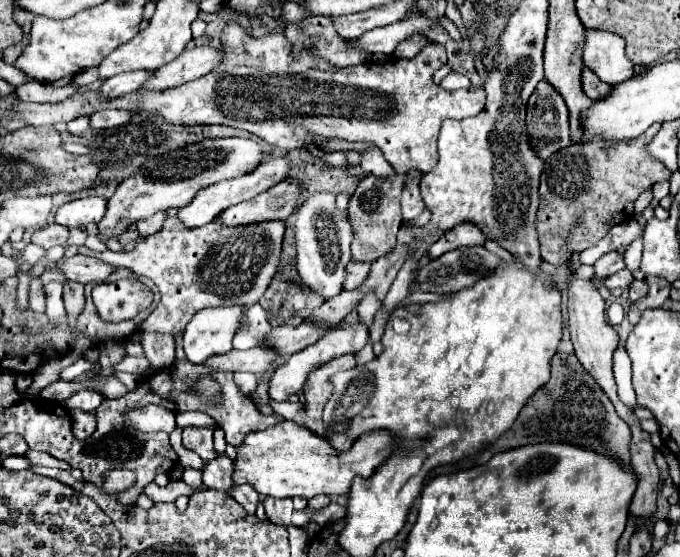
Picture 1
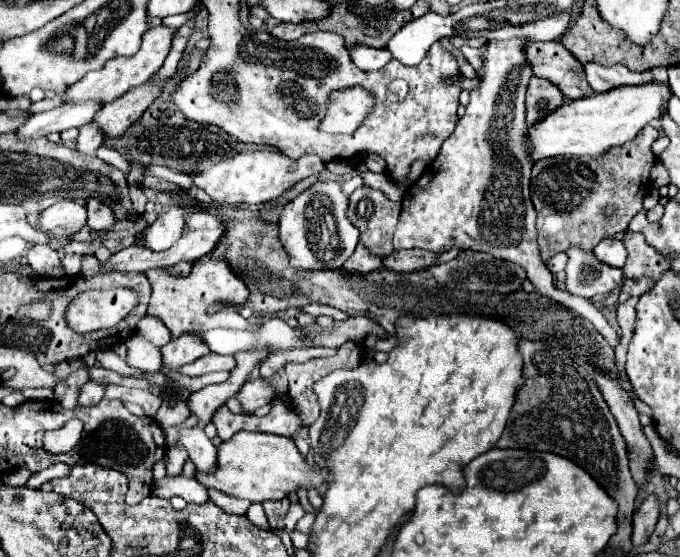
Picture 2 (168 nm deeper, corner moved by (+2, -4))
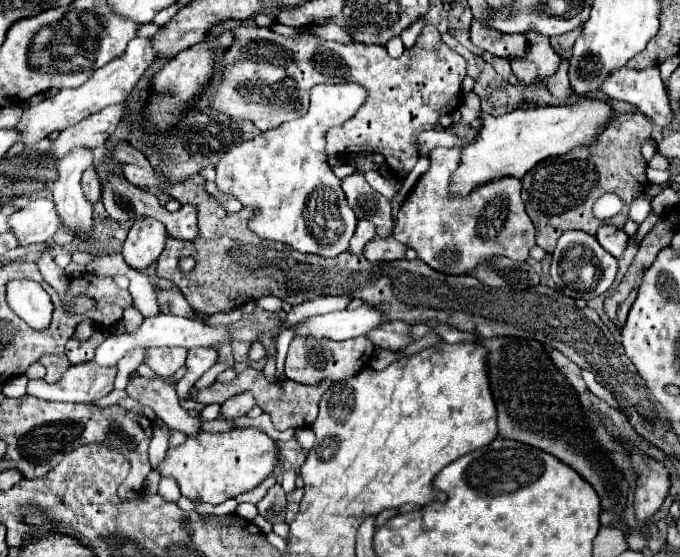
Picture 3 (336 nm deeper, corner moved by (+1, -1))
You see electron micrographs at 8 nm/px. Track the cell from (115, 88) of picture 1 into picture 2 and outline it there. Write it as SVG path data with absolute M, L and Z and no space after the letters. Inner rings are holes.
M62 104L60 108L34 114L30 116L18 130L18 138L40 138L50 132L62 132L66 128L80 128L84 124L90 124L94 118L94 112L98 112L102 104Z

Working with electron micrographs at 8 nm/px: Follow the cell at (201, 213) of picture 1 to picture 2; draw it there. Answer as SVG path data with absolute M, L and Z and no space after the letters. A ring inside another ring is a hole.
M172 206L166 214L158 216L144 232L142 232L142 242L140 246L148 250L166 250L170 248L178 236L182 236L182 216L186 214L186 208L182 206Z

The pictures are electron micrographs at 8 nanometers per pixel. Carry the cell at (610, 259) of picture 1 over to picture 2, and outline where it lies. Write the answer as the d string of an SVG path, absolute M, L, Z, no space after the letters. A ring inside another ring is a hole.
M616 238L602 240L598 248L594 248L594 254L598 256L598 260L602 260L604 264L612 264L614 268L622 268L626 262L626 248Z

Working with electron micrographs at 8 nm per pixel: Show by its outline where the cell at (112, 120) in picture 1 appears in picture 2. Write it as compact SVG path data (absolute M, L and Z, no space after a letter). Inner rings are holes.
M86 124L80 128L80 134L76 138L76 150L84 156L94 156L96 150L102 146L102 132L94 128L94 124Z

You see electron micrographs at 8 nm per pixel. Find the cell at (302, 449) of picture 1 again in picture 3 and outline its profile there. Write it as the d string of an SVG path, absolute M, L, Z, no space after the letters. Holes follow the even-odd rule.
M247 427L247 429L231 429L227 433L217 433L217 435L201 431L197 437L187 437L187 441L181 447L167 451L165 461L159 465L159 473L167 475L167 477L175 477L181 487L181 493L185 497L189 497L191 501L195 501L199 497L205 503L217 505L217 503L223 503L227 499L237 497L239 493L253 491L275 471L277 465L279 465L277 443L271 437L267 437L267 433L253 429L253 427Z

